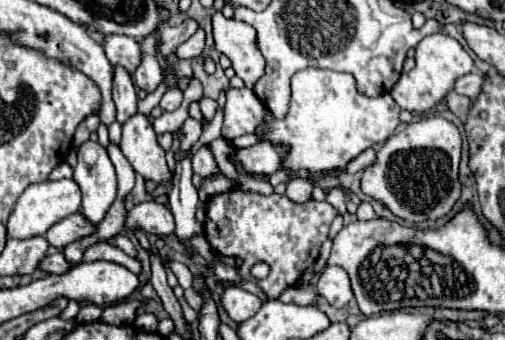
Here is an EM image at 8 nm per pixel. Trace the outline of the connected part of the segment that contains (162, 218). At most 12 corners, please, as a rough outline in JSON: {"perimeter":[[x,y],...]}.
{"perimeter":[[154,200],[134,206],[126,228],[158,238],[174,232],[174,216]]}

